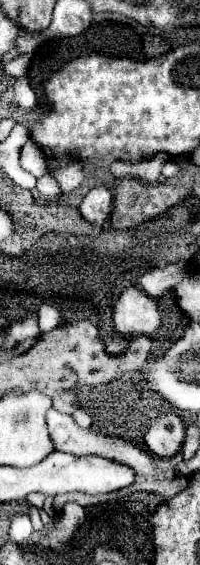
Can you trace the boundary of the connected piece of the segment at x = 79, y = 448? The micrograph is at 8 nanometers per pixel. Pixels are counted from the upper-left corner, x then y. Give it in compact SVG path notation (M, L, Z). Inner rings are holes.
M49 409L47 411L47 427L49 427L49 433L51 433L51 441L53 441L53 447L57 451L65 451L65 453L73 453L73 455L97 455L97 457L105 457L109 461L115 461L115 463L121 463L129 469L135 471L135 475L139 477L151 477L155 475L157 471L157 461L155 457L151 457L149 453L141 451L137 445L133 445L131 441L123 439L123 437L113 437L113 435L103 435L99 431L93 431L93 429L81 429L73 419L71 415L65 415L61 411L55 411L55 409Z

